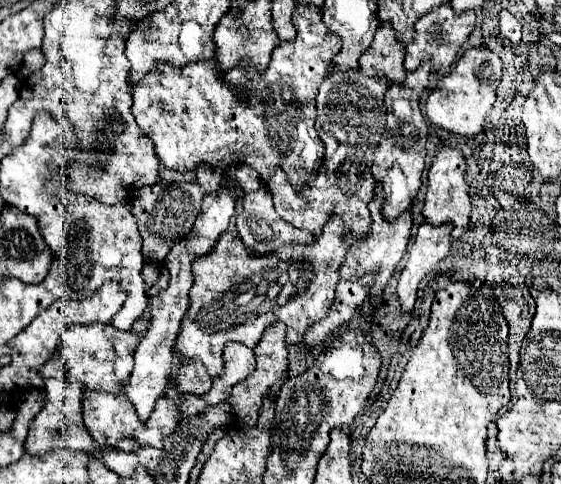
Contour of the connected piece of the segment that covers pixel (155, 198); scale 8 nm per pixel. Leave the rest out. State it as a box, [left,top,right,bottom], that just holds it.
[132,165,222,261]

